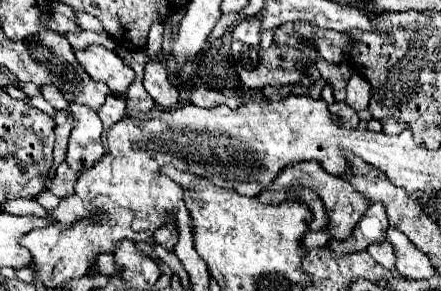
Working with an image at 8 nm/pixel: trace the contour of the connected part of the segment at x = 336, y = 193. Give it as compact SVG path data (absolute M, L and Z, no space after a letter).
M302 162L298 166L286 166L282 170L282 174L274 180L270 190L278 192L278 190L284 190L284 188L298 188L298 186L304 186L304 188L318 194L318 198L322 200L324 210L326 210L326 214L330 218L326 230L330 232L330 236L334 240L348 238L352 234L354 226L358 224L358 220L362 218L364 210L368 208L366 202L362 202L362 198L358 198L358 194L354 194L354 190L350 190L350 186L346 186L346 182L342 182L338 176L332 176L326 170L322 170L322 166L318 166L318 162Z

